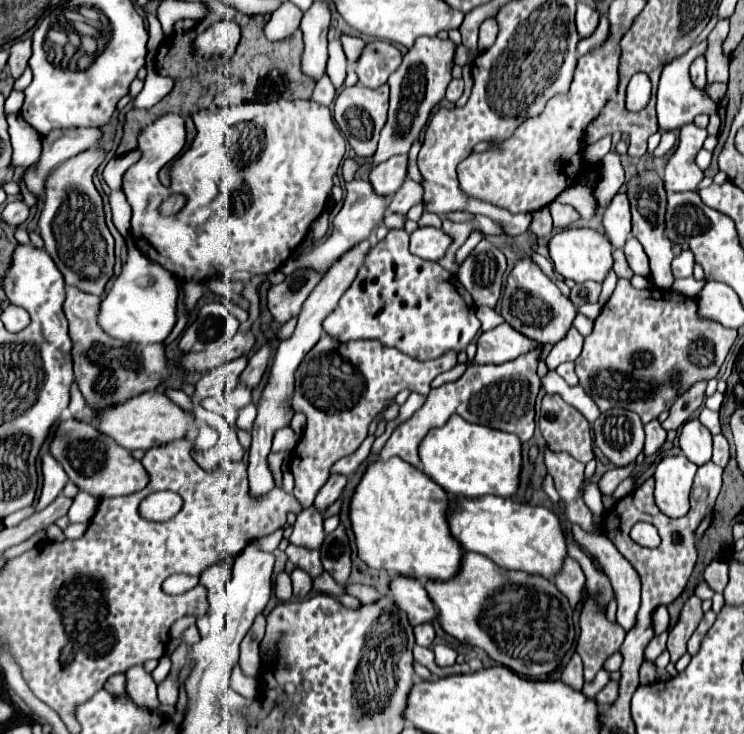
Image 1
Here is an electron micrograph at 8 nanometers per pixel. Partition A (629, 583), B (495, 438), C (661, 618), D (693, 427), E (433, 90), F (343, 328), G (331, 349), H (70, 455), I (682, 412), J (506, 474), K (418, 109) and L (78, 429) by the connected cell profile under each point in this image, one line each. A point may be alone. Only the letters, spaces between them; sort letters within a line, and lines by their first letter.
A
B J
C
D
E K
F
G
H L
I

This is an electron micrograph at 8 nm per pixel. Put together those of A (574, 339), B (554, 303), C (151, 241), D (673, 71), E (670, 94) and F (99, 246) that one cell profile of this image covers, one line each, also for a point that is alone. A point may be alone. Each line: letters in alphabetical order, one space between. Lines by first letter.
A
B
C
D E
F

